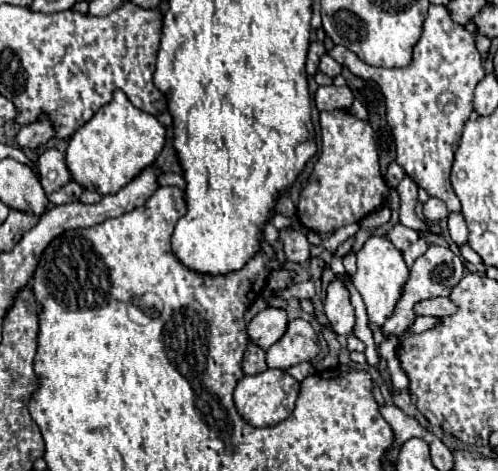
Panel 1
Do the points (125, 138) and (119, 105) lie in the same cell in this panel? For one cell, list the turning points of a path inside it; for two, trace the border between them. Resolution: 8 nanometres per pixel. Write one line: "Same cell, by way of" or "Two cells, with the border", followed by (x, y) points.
Same cell, by way of (119, 122)

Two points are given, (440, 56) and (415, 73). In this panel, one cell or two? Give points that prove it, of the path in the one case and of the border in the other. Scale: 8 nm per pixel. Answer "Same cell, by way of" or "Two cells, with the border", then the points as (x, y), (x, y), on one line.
Same cell, by way of (425, 61)

